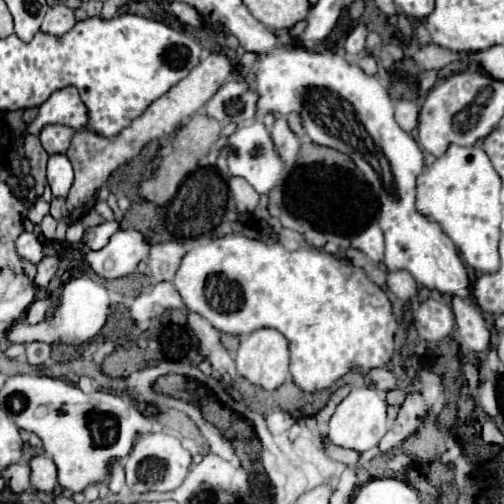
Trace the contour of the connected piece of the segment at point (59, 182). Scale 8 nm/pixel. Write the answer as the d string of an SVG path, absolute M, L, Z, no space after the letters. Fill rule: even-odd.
M52 155L48 159L48 183L52 187L54 197L68 195L68 191L74 183L74 171L72 171L72 163L66 155Z

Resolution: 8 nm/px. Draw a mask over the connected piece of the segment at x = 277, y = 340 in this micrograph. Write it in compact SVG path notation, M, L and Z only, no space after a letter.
M268 327L242 337L240 349L236 351L238 373L268 391L288 379L288 361L288 339Z

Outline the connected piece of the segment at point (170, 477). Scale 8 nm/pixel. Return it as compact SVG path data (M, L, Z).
M152 433L138 437L128 459L126 459L126 483L132 491L144 493L144 491L172 491L182 485L192 465L192 453L182 445L178 437L164 435L164 433Z

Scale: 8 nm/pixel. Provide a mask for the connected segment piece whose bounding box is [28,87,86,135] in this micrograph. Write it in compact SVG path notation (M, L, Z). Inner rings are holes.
M74 87L60 89L40 105L38 117L28 125L28 133L40 135L46 125L68 125L74 131L86 125L86 107Z

